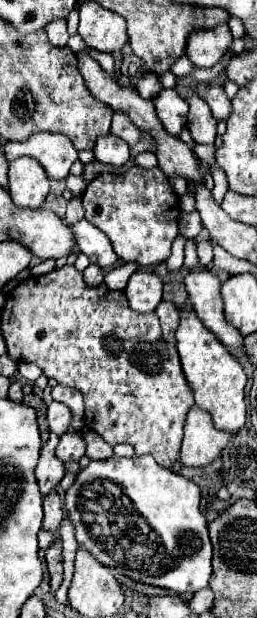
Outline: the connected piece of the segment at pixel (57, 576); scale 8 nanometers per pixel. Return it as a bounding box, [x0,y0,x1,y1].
[46,538,62,592]

